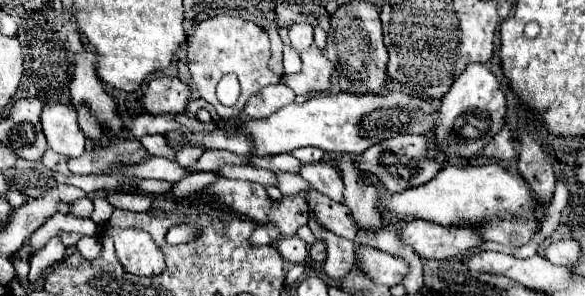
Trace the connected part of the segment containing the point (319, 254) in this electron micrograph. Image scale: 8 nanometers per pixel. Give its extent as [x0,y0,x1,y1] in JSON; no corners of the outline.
[309,239,325,263]

